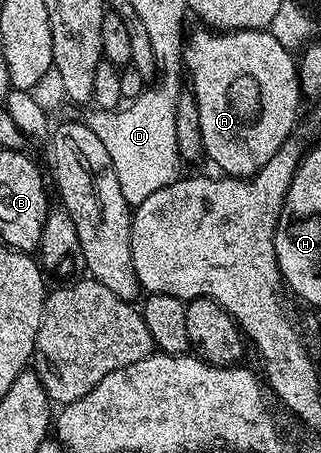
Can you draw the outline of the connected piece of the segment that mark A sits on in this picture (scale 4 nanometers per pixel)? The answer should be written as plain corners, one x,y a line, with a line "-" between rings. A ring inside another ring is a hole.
199,29
186,36
183,49
183,66
186,78
191,78
189,90
195,97
197,113
201,117
201,137
203,149
208,160
212,159
220,167
222,174
227,177
250,177
256,175
264,165
281,149
281,145
288,138
275,135
275,131
255,131
251,139
247,139
247,79
239,83
239,79
231,79
231,75
247,75
247,71
291,71
292,65
297,63
296,56
288,47
281,45
277,37
270,30
262,31
224,31
216,33
211,29

